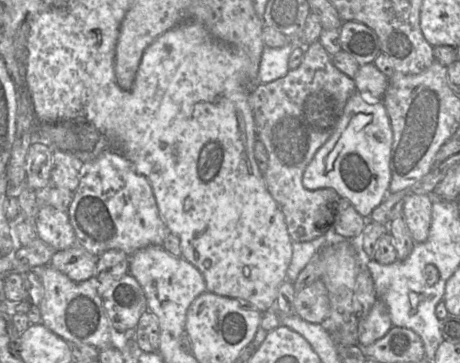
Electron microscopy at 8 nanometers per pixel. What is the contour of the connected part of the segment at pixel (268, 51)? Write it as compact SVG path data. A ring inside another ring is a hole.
M290 42L283 47L264 46L258 70L258 82L270 83L284 77L288 71L288 60L296 46Z

